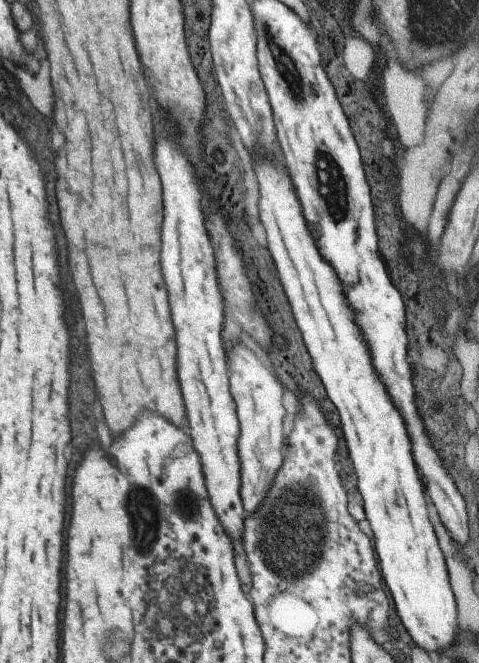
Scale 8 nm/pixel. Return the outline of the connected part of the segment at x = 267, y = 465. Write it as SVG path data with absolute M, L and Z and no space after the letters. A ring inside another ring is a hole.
M237 343L227 356L229 364L229 390L235 402L239 425L236 440L240 462L240 497L247 515L253 515L260 509L266 494L282 465L285 439L283 438L283 402L281 401L281 383L269 374L263 362L255 356L255 348L249 343Z

